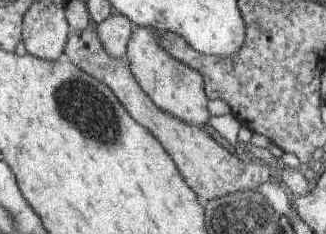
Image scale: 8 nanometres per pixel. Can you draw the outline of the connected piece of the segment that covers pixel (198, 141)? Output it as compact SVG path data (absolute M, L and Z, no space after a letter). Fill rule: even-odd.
M85 28L83 31L71 31L63 54L87 75L96 77L108 85L117 94L135 121L150 129L158 137L158 140L176 161L183 177L203 202L223 197L237 190L255 189L259 183L263 183L271 177L271 168L262 161L253 158L247 162L241 159L240 155L233 155L219 145L209 133L202 131L199 125L187 123L162 110L137 81L128 58L113 57L106 50L97 29Z

